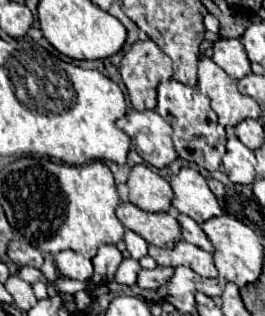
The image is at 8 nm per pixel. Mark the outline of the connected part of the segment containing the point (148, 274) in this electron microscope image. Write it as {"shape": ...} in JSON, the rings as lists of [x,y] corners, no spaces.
{"shape":[[[153,268],[153,270],[141,270],[137,284],[141,288],[159,288],[163,282],[167,282],[173,274],[173,268]]]}

